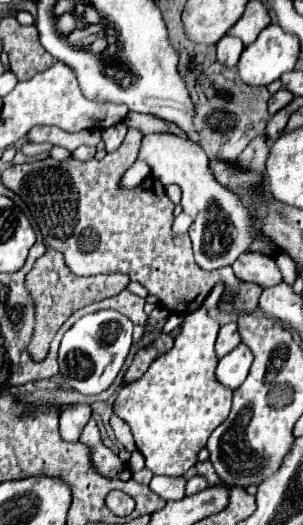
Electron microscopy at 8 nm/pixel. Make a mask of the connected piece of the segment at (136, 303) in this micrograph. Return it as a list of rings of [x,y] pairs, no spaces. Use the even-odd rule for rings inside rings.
[[[128,289],[120,291],[114,297],[108,297],[104,301],[88,305],[86,313],[94,313],[98,309],[116,309],[122,315],[126,315],[134,325],[140,325],[142,329],[148,329],[148,317],[144,313],[144,299],[138,297],[138,295],[132,295]]]

